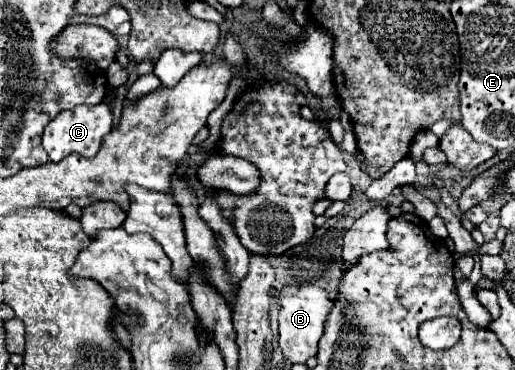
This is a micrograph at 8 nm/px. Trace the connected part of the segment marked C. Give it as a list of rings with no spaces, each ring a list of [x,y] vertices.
[[[78,105],[56,115],[44,129],[42,147],[46,149],[50,161],[60,161],[70,153],[78,153],[82,157],[94,157],[100,149],[104,135],[112,131],[112,111],[108,105]]]

